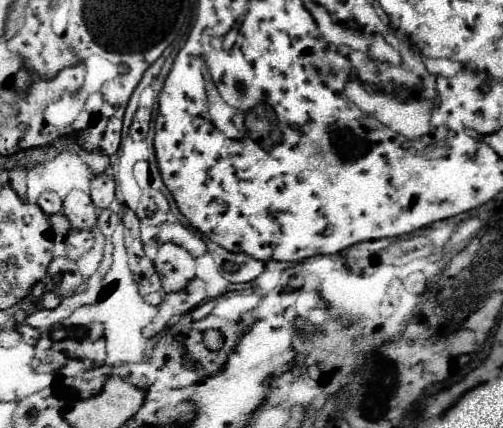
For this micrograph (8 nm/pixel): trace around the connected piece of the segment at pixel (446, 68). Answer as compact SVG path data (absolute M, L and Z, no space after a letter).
M424 59L424 65L432 75L442 75L442 77L454 77L462 69L460 63L450 59Z

